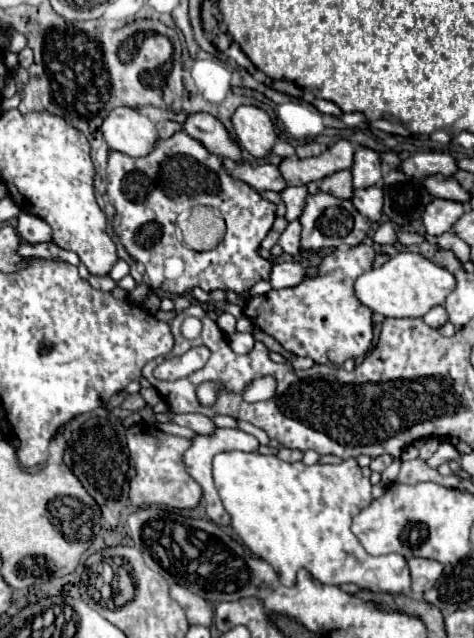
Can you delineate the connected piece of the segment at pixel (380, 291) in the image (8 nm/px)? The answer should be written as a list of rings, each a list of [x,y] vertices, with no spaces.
[[[399,252],[381,268],[373,268],[359,276],[355,282],[355,294],[365,306],[387,318],[423,318],[433,306],[445,302],[455,290],[455,284],[457,280],[453,274],[443,266],[437,266],[433,260],[413,252]]]

